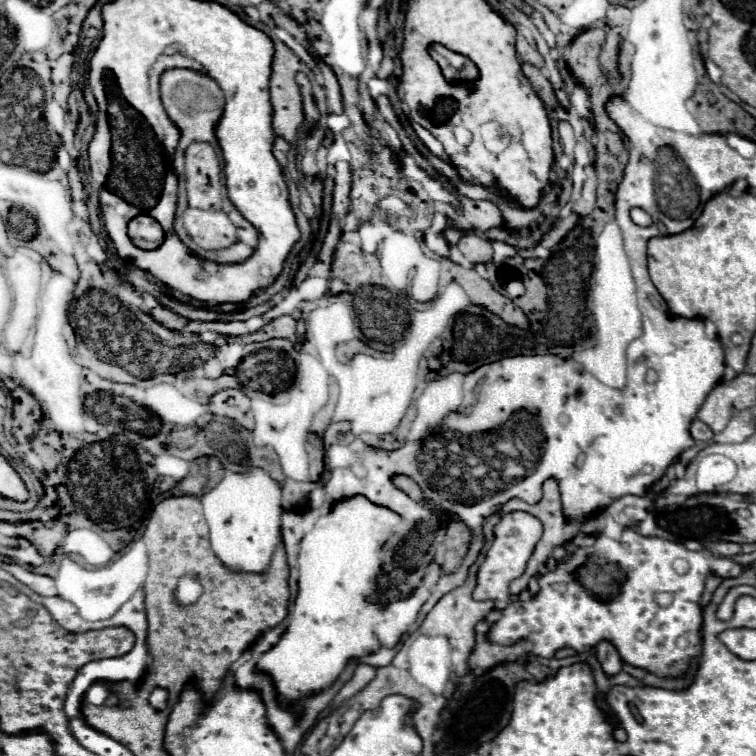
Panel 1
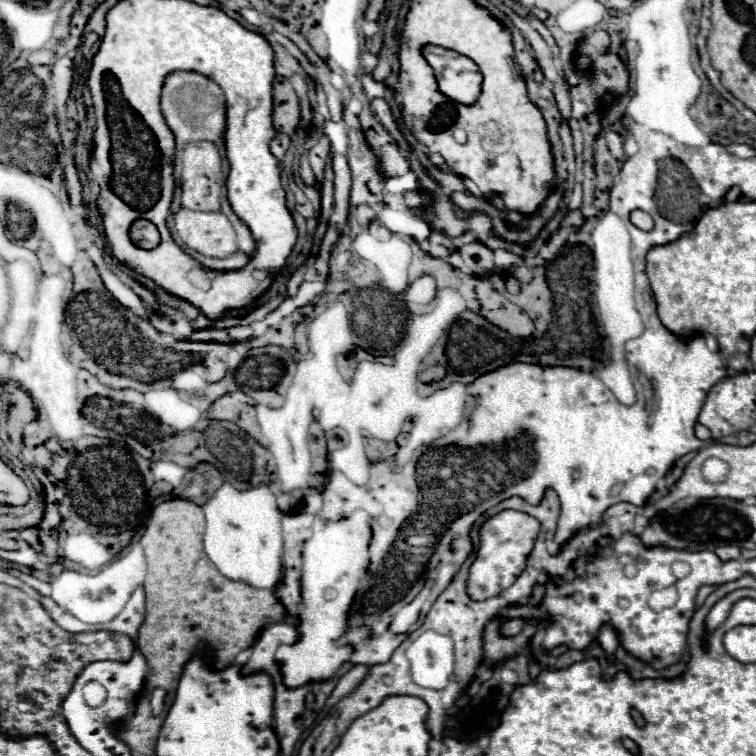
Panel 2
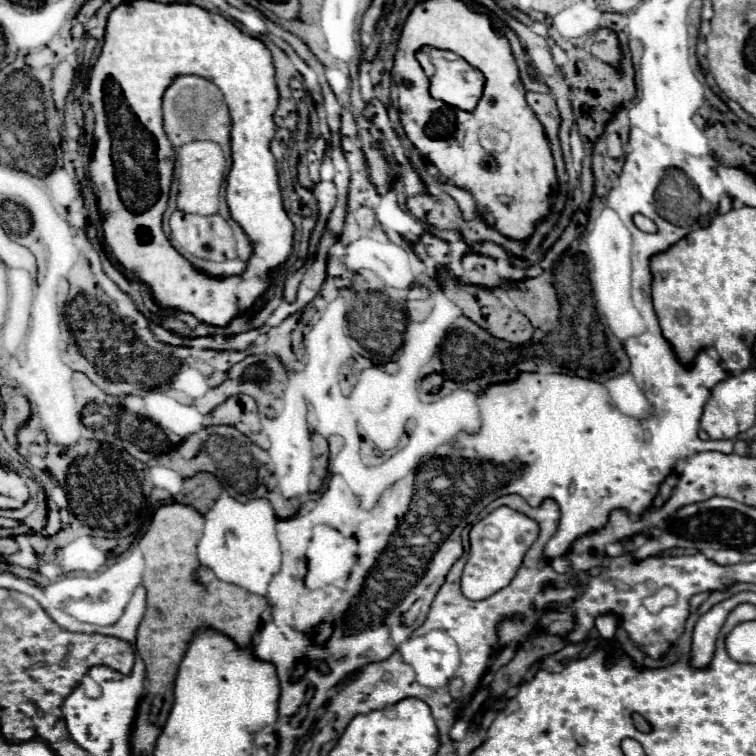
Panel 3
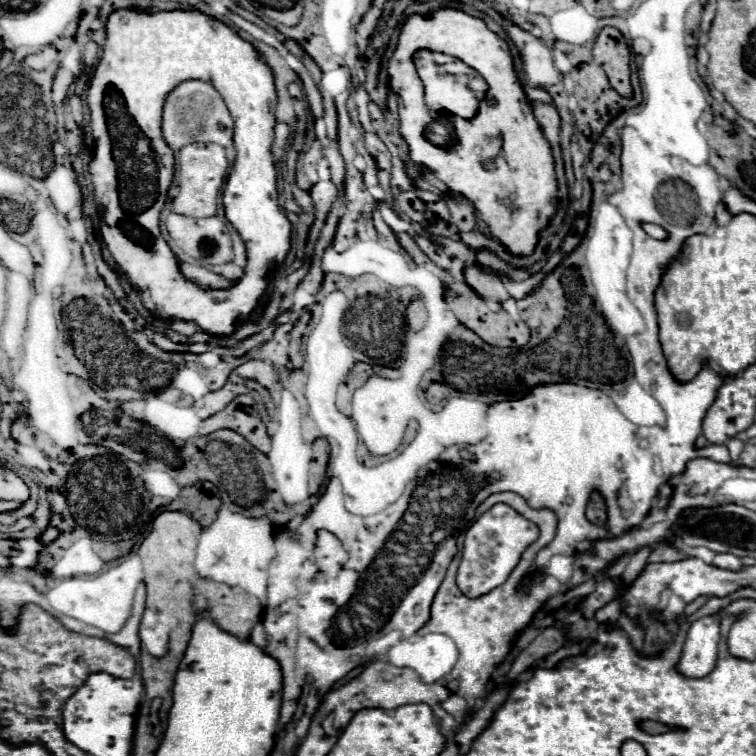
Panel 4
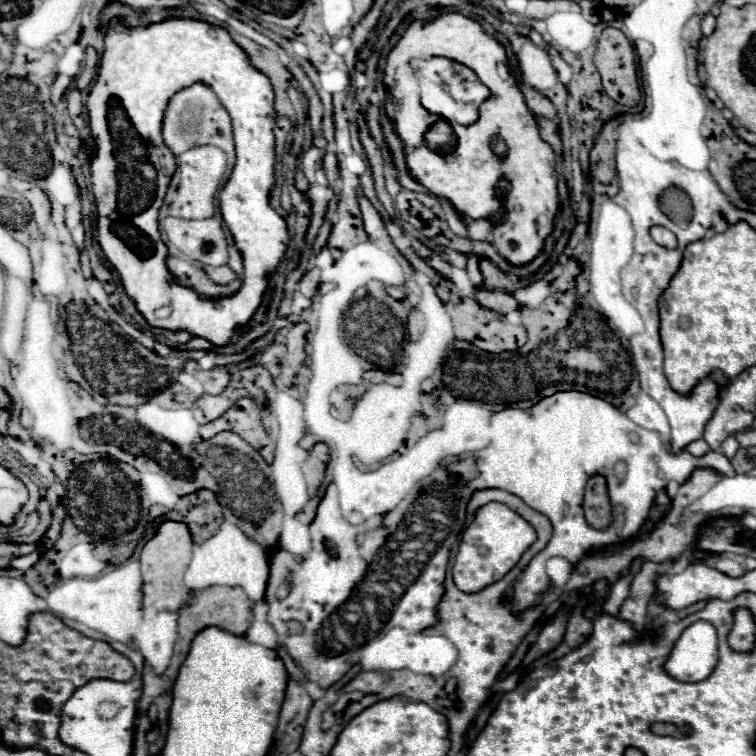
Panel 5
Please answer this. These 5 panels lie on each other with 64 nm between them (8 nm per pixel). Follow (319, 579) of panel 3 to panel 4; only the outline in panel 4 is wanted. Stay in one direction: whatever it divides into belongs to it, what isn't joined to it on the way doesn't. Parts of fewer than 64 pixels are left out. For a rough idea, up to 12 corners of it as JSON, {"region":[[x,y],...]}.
{"region":[[326,530],[314,548],[318,566],[332,576],[348,558],[342,542]]}

